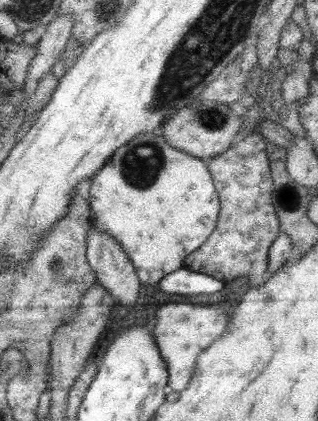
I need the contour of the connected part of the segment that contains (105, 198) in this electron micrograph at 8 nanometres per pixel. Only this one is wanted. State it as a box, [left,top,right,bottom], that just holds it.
[88,132,220,284]

